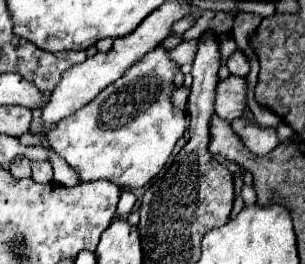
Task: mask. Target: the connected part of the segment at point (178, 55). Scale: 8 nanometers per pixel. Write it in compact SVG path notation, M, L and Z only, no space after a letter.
M186 39L178 47L174 47L170 51L170 55L180 65L184 65L184 63L190 63L192 65L194 63L194 57L196 57L196 51L198 51L198 45L200 45L200 39Z

